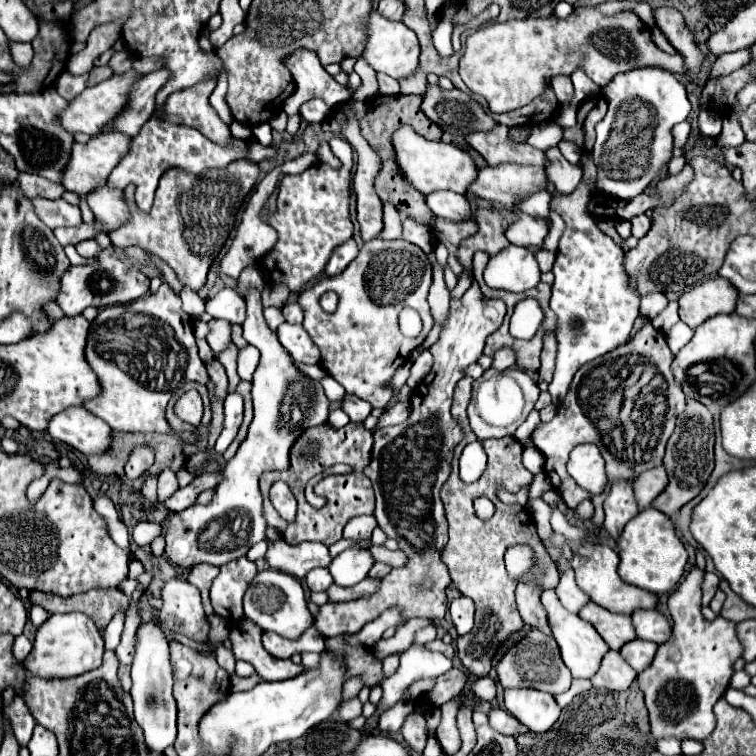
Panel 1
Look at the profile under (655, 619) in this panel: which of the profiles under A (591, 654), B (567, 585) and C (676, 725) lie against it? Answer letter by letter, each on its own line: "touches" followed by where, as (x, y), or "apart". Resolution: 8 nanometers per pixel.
A: apart
B: apart
C: touches (671, 634)

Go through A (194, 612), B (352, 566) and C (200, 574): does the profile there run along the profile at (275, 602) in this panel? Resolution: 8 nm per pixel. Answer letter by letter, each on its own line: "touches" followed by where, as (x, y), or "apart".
A: apart
B: apart
C: apart

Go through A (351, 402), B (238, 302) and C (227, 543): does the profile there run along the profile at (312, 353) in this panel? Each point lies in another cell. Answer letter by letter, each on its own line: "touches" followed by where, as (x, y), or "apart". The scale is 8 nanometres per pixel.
A: apart
B: apart
C: touches (285, 349)

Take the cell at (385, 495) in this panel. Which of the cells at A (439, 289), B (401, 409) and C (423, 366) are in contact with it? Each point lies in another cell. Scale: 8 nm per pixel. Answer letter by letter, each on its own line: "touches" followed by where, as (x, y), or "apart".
A: touches (446, 314)
B: touches (402, 422)
C: touches (433, 359)

